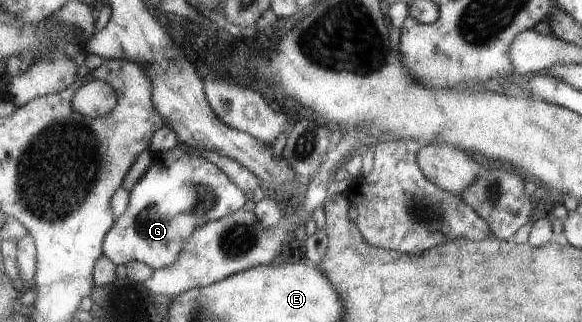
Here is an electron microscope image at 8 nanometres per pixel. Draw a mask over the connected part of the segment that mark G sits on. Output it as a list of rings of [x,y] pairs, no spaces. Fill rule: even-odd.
[[[178,145],[170,147],[167,151],[153,153],[152,164],[131,190],[128,208],[117,218],[117,222],[106,235],[103,255],[122,266],[130,262],[140,262],[155,269],[172,267],[198,227],[204,227],[205,224],[240,211],[246,202],[246,191],[230,178],[229,173],[205,156]]]

